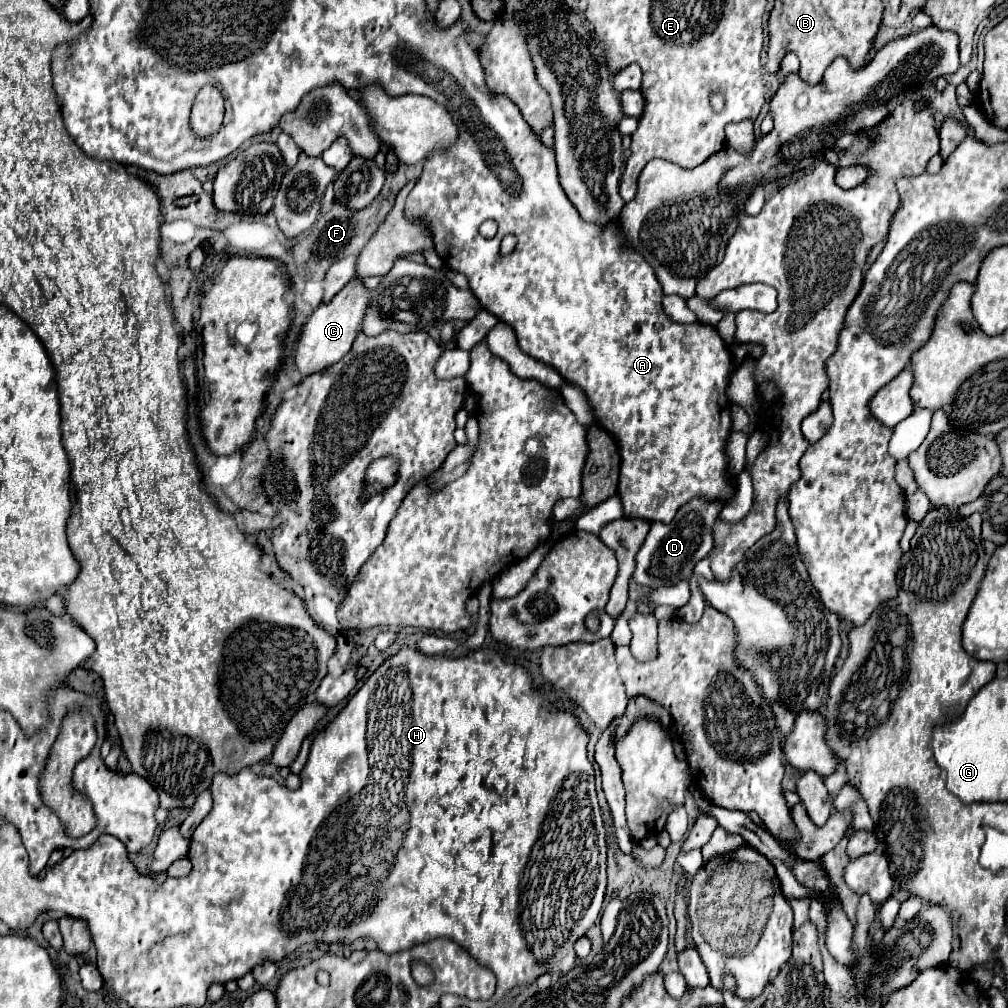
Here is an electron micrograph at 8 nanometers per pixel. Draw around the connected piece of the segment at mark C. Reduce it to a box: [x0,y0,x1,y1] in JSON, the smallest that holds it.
[294,279,370,377]

